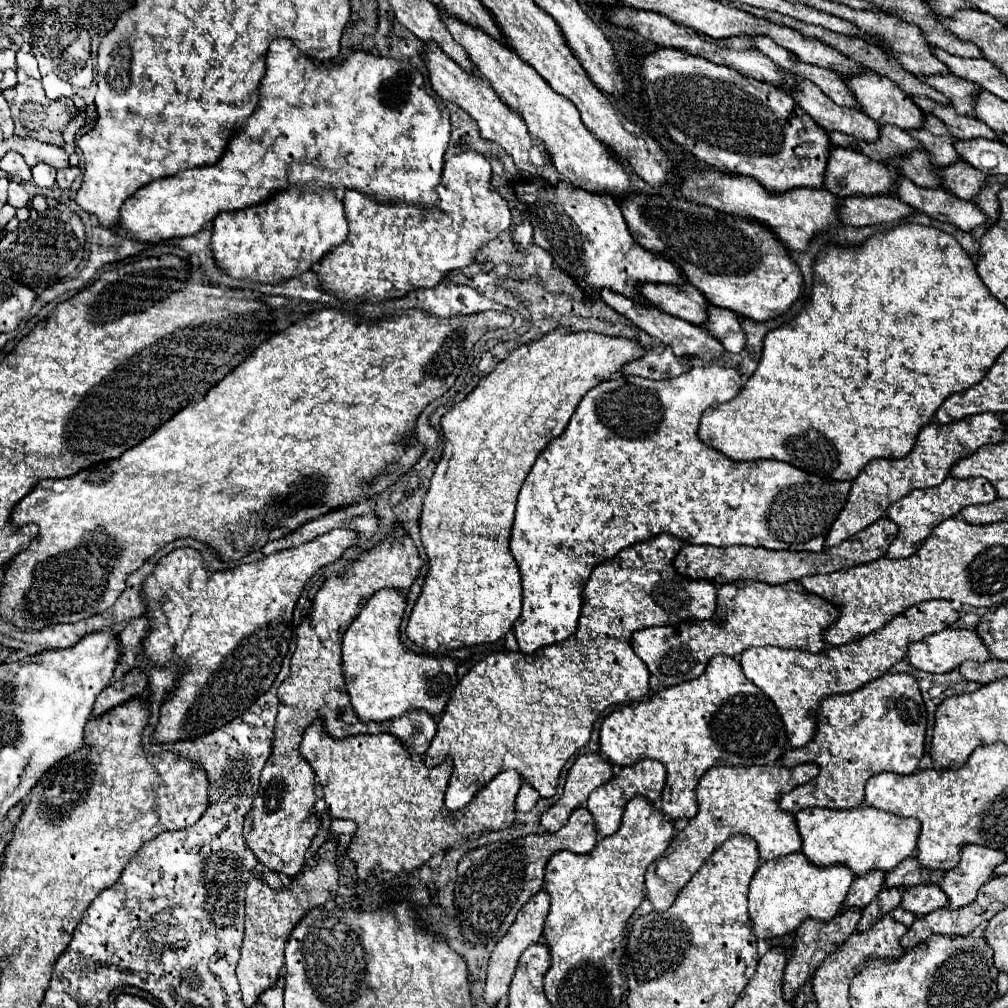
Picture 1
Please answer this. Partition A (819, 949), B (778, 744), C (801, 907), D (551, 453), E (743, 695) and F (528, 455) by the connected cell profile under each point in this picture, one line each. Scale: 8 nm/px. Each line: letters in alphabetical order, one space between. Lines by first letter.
A
B E
C
D
F

